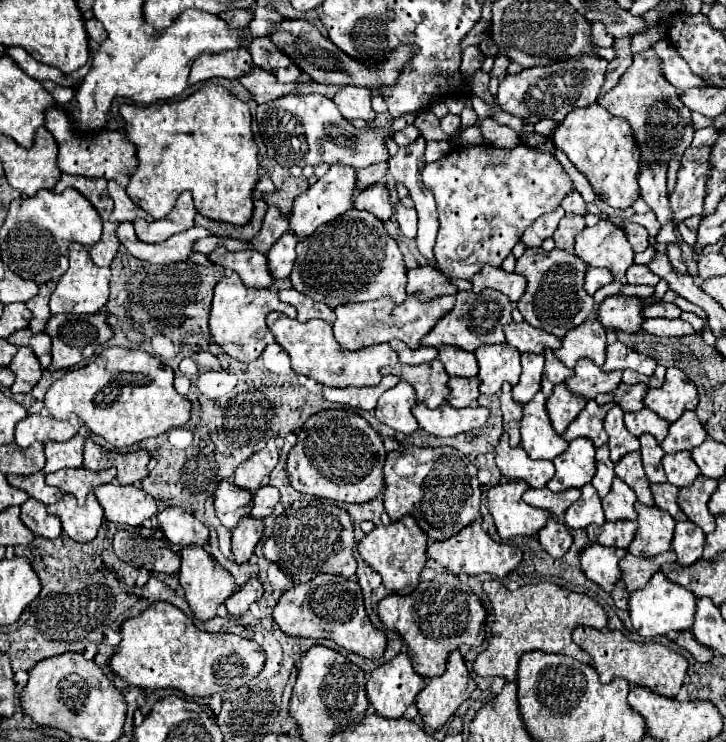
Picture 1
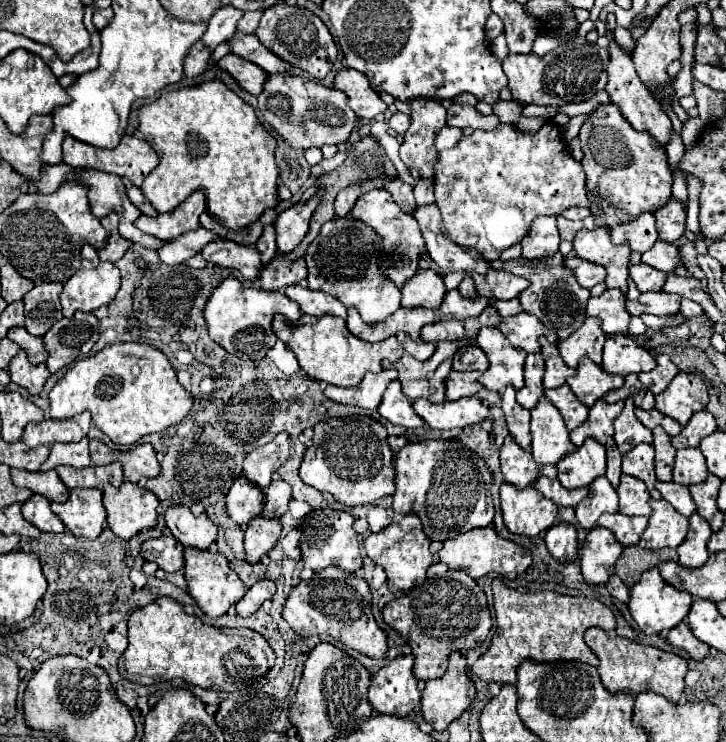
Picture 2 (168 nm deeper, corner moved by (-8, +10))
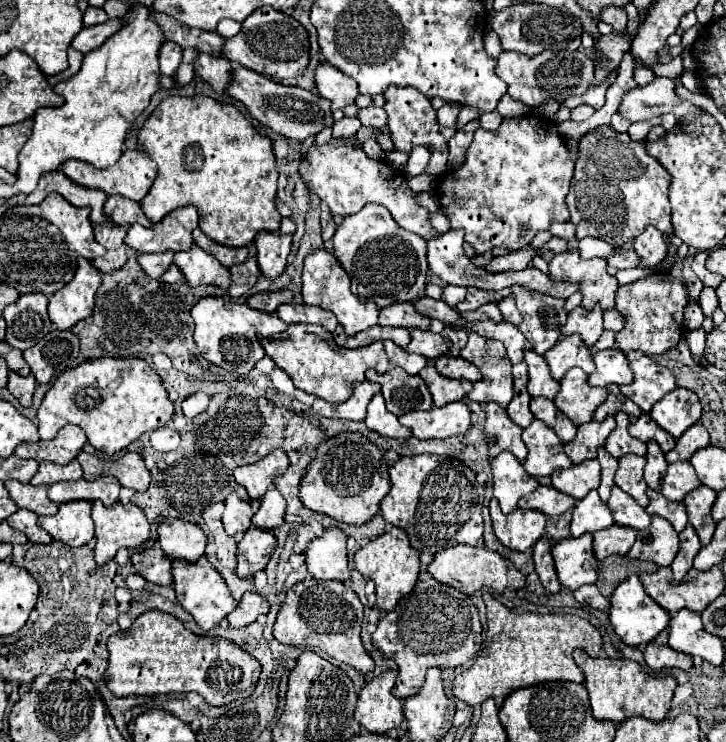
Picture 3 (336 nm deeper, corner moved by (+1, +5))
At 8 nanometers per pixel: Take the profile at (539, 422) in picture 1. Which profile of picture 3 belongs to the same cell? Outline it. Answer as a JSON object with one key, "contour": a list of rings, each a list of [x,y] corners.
{"contour":[[[533,421],[527,429],[523,429],[523,441],[529,449],[523,463],[529,475],[543,477],[571,465],[571,459],[563,451],[563,443],[555,437],[553,429],[543,425],[543,421]]]}

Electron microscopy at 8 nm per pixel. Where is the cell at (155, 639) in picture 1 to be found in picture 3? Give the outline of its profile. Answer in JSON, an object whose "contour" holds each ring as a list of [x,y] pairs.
{"contour":[[[157,609],[141,613],[127,631],[111,635],[107,641],[107,649],[109,649],[109,665],[105,671],[105,679],[107,679],[109,691],[117,697],[195,691],[195,693],[201,693],[209,705],[223,705],[241,697],[249,697],[261,675],[259,661],[251,657],[251,653],[235,645],[233,641],[227,641],[223,637],[195,635],[177,617],[171,617],[169,613],[163,613]]]}

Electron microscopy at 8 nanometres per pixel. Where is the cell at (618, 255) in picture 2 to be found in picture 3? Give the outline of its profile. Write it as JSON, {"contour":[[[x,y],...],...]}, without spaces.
{"contour":[[[567,249],[549,261],[549,275],[557,281],[569,279],[581,283],[585,309],[591,309],[595,303],[599,303],[601,309],[615,307],[617,279],[607,273],[605,259],[593,257],[583,261],[583,257],[579,257],[579,251]]]}

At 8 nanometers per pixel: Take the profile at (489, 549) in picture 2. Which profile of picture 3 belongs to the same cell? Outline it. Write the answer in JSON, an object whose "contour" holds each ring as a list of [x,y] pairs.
{"contour":[[[471,545],[447,547],[447,549],[439,551],[439,553],[435,553],[435,559],[429,563],[427,571],[437,581],[447,583],[447,585],[453,585],[455,589],[459,589],[465,595],[473,595],[481,587],[491,587],[495,593],[505,593],[507,589],[517,591],[517,589],[521,589],[525,585],[523,573],[519,573],[509,559],[505,561],[499,553],[489,551],[483,545],[477,545],[477,547],[471,547]]]}

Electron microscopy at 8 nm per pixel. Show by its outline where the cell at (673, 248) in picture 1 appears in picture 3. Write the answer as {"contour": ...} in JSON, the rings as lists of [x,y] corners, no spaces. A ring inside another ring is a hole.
{"contour":[[[521,115],[513,119],[503,119],[497,131],[477,129],[473,143],[467,149],[465,163],[453,171],[443,173],[435,181],[441,211],[449,219],[451,229],[465,231],[465,243],[469,243],[475,249],[475,253],[485,253],[495,247],[505,247],[509,251],[521,249],[529,245],[539,231],[549,229],[553,221],[569,221],[565,195],[569,193],[575,159],[577,153],[571,153],[565,147],[565,141],[557,131],[557,125],[539,115]],[[449,187],[453,189],[451,191],[453,195],[449,195],[453,199],[447,199],[449,203],[445,203],[443,197]]]}

